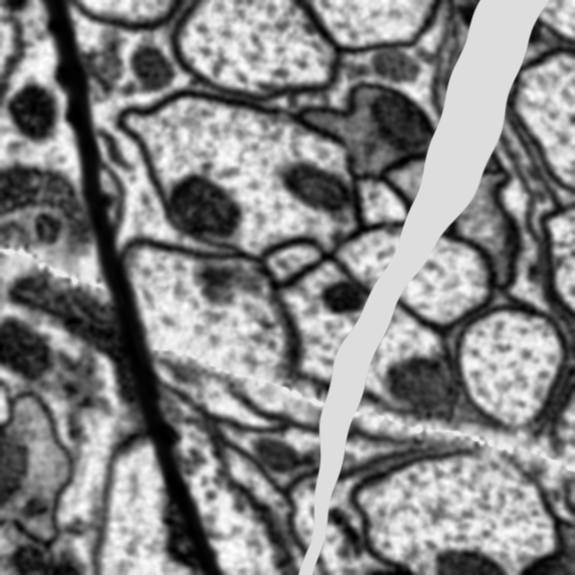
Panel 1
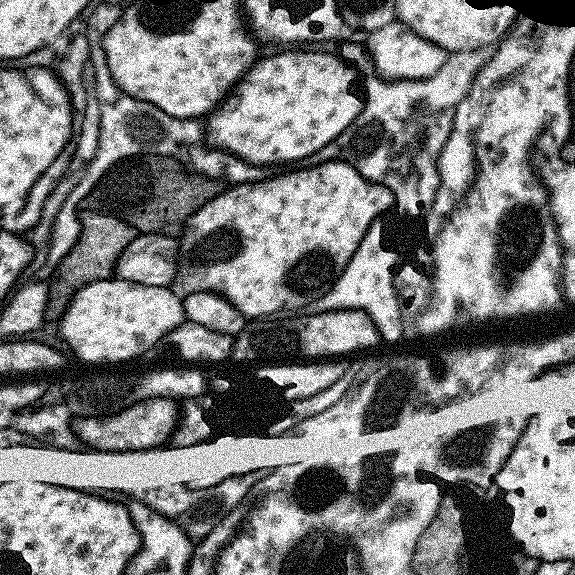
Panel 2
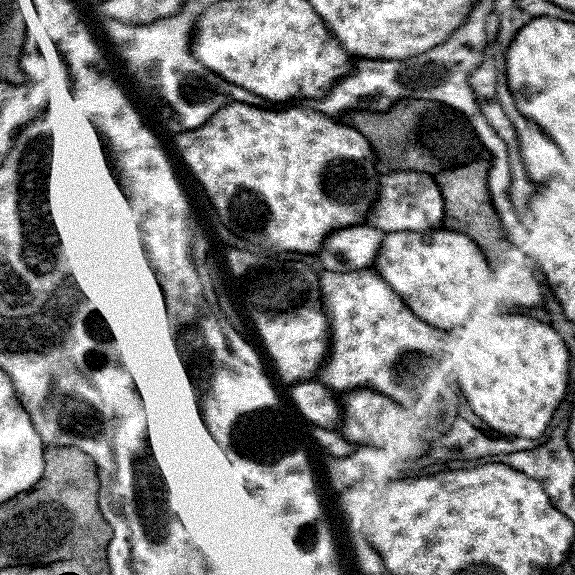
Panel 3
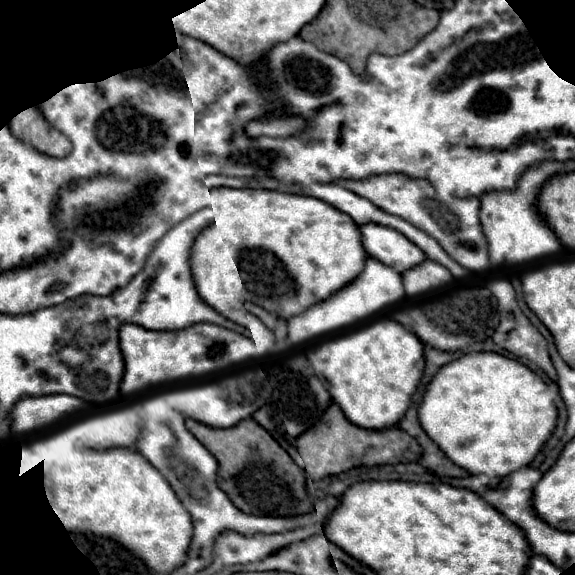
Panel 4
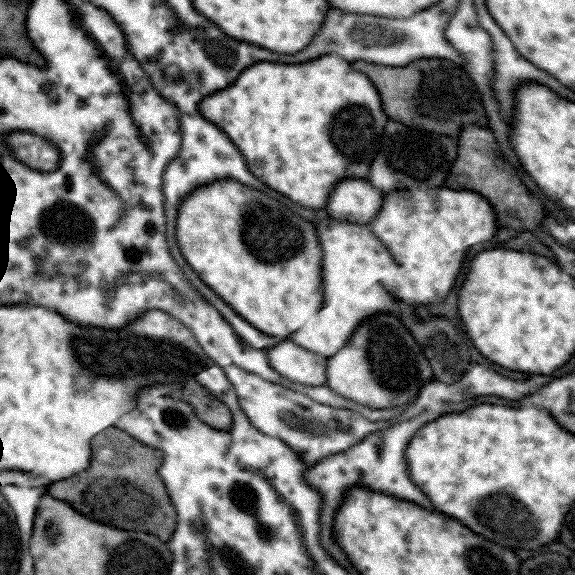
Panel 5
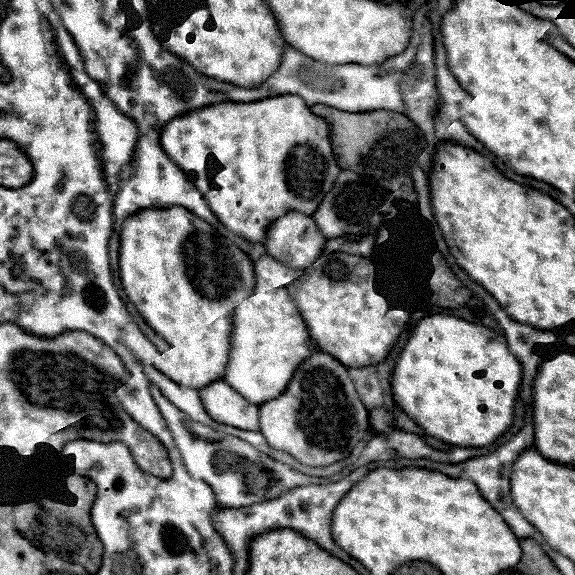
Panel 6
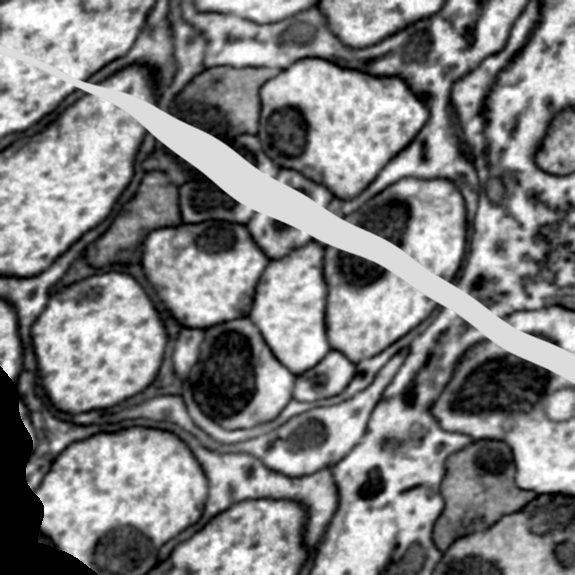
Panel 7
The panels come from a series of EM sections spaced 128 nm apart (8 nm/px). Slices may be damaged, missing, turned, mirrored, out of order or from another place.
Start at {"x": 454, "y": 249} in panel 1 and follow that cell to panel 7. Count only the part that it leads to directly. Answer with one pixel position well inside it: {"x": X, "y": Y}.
{"x": 207, "y": 278}

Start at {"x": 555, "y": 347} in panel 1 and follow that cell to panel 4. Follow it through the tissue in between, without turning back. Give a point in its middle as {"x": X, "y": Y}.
{"x": 487, "y": 414}

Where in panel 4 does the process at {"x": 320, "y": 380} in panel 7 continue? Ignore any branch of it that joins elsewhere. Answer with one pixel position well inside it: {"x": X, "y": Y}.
{"x": 384, "y": 243}

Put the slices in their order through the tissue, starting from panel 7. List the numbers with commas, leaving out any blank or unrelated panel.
7, 6, 5, 4, 3, 2, 1

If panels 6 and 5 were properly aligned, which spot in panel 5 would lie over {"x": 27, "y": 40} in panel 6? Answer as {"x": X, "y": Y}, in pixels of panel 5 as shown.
{"x": 57, "y": 18}

